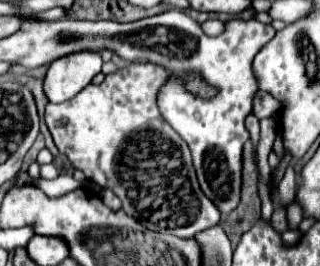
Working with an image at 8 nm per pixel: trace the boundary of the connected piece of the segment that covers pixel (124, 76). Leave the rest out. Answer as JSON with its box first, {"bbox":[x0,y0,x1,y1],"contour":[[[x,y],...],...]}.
{"bbox":[46,63,222,237],"contour":[[[130,63],[124,73],[106,75],[102,85],[86,85],[76,97],[64,101],[60,105],[46,105],[46,125],[52,133],[52,139],[62,155],[70,159],[70,163],[84,171],[84,175],[98,183],[104,189],[114,191],[114,195],[122,201],[122,211],[132,215],[140,225],[148,227],[156,233],[168,233],[176,237],[194,237],[196,233],[218,225],[222,219],[216,205],[202,193],[194,167],[190,149],[184,139],[164,121],[156,107],[156,93],[168,71],[154,63]]]}

